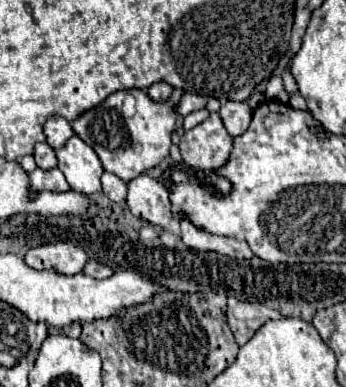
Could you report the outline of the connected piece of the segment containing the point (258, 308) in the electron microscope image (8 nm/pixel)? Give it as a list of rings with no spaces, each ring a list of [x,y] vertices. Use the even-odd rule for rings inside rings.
[[[228,298],[226,316],[228,316],[228,324],[232,328],[232,334],[238,342],[238,346],[244,346],[266,320],[270,320],[272,316],[276,318],[278,314],[262,304],[252,304],[252,302]]]

